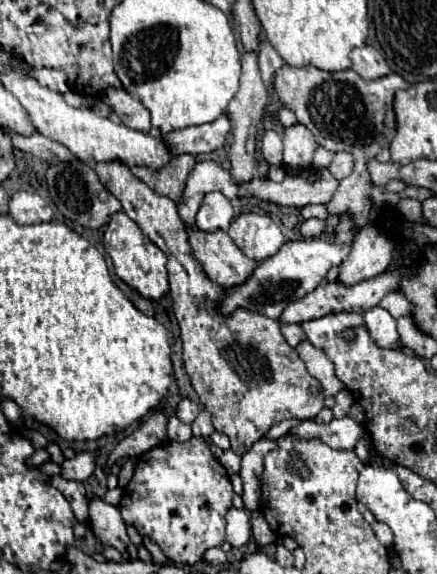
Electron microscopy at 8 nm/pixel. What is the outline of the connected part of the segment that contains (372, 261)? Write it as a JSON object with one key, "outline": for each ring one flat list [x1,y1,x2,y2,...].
{"outline":[[368,224,356,234,350,256,340,264,338,280,344,284,356,284,382,274,394,262,394,252,396,244,378,226]]}

